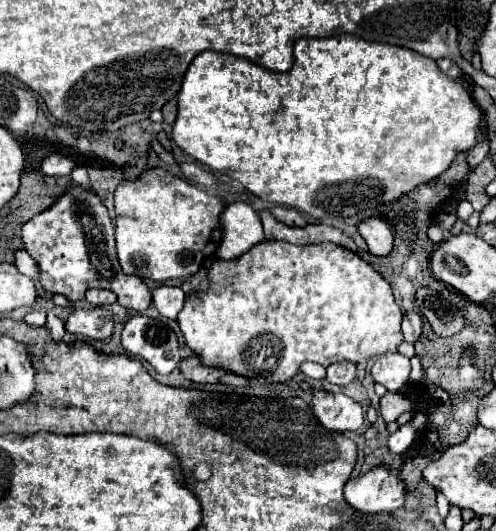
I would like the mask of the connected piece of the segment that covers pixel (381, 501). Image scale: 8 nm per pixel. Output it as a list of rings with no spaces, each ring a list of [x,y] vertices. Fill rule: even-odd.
[[[378,466],[358,478],[352,478],[344,486],[344,500],[358,512],[392,514],[404,504],[406,486],[398,476],[392,476],[386,468]]]

